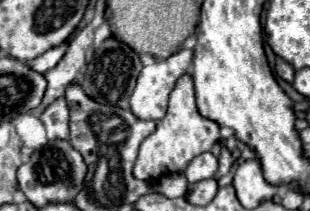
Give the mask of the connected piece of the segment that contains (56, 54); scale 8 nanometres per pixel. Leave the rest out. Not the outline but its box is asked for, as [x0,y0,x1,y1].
[30,41,68,73]

